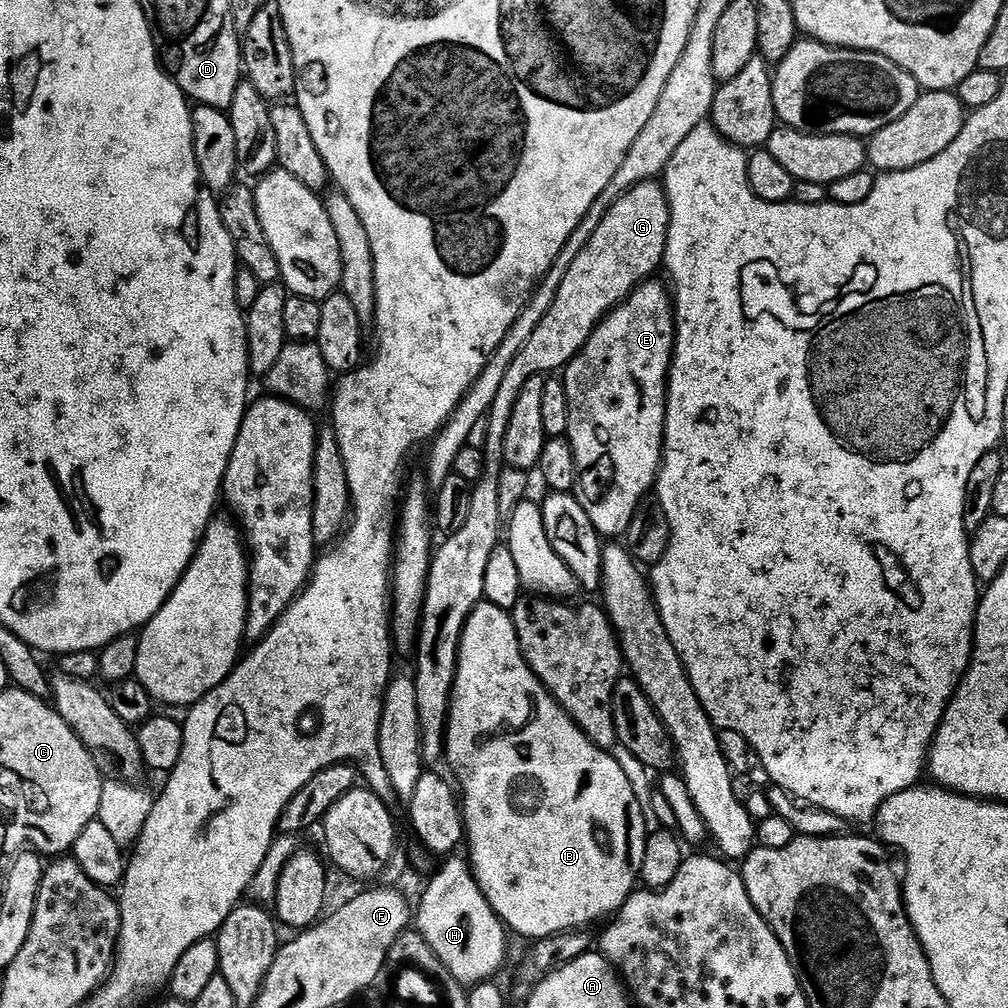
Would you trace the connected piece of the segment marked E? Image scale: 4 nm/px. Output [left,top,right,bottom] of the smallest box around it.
[562,278,676,538]

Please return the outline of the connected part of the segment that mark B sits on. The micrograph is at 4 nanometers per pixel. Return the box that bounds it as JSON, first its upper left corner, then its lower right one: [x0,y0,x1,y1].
[446,602,650,942]

